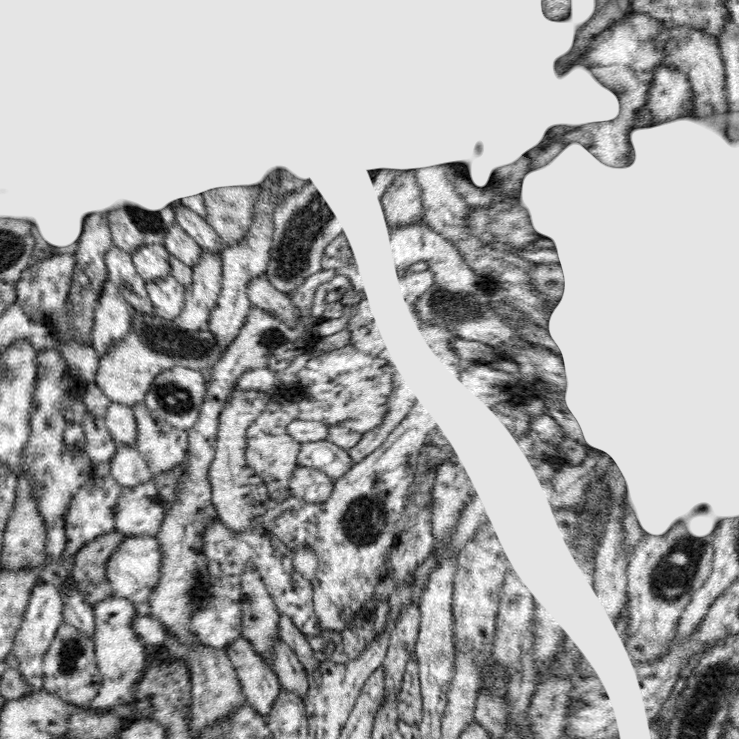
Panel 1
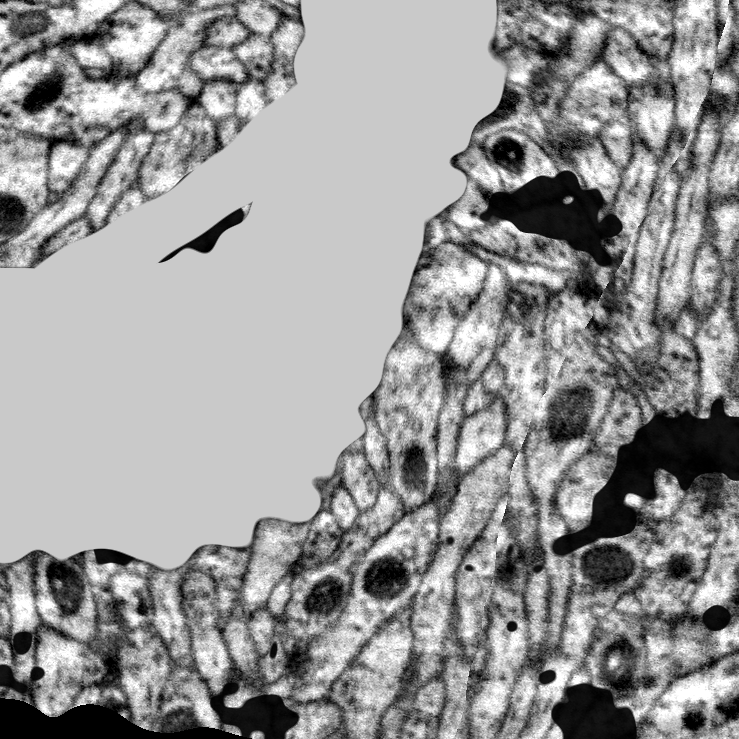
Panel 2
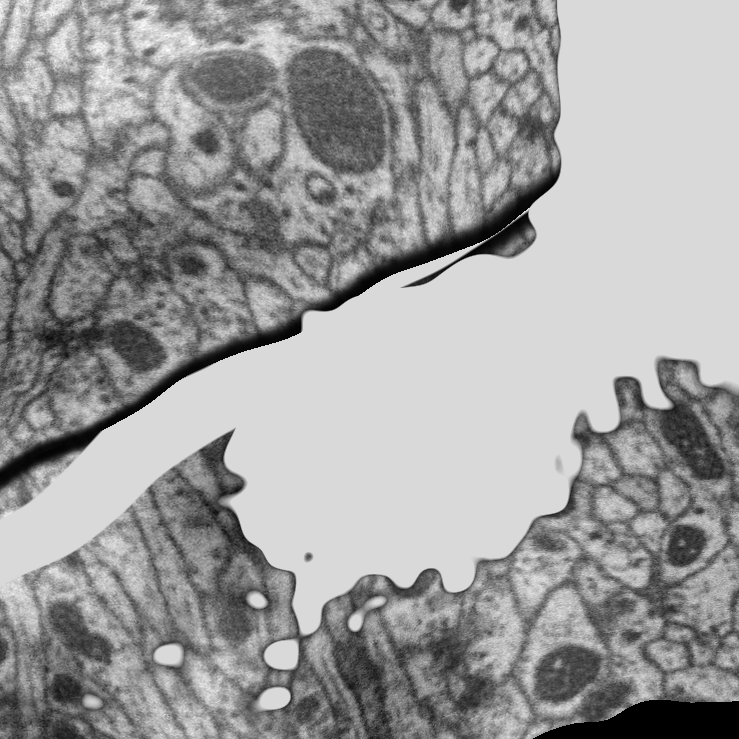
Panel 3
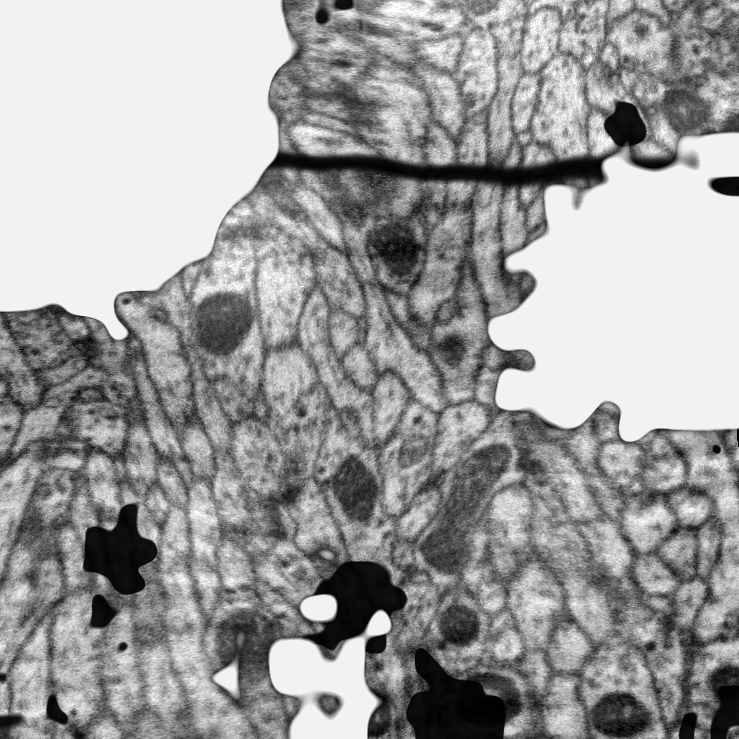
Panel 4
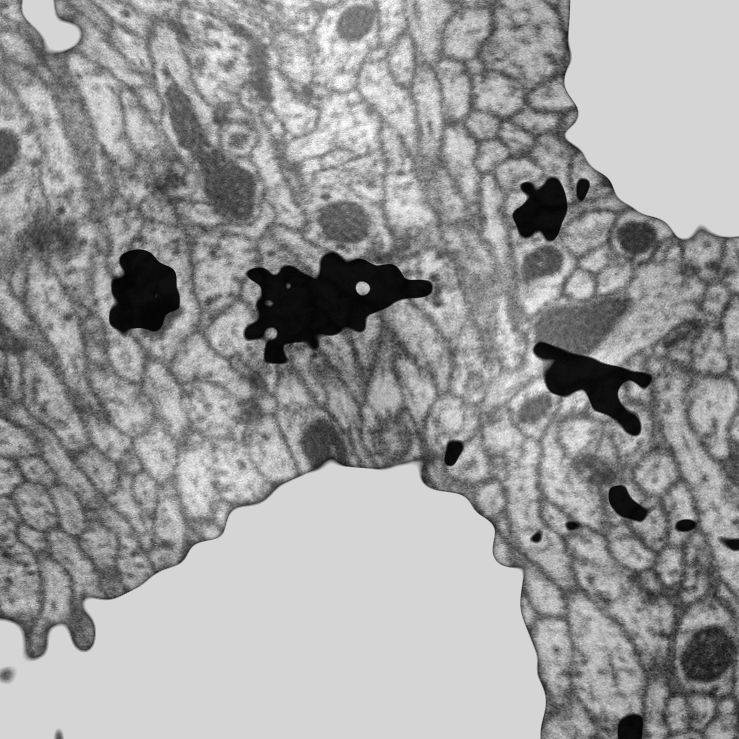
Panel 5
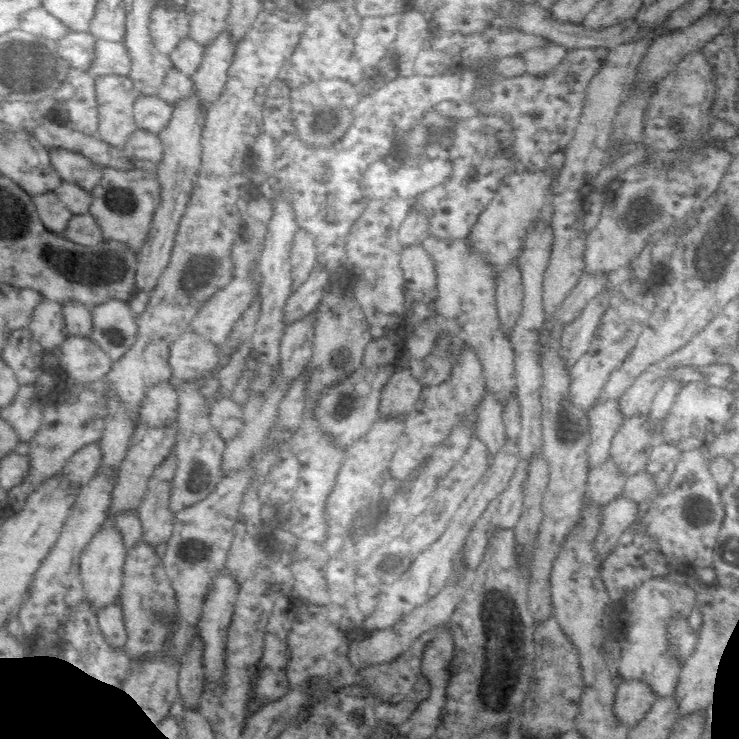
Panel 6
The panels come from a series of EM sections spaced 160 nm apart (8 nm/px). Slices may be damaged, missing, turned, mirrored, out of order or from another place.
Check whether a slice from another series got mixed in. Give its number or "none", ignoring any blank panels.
none

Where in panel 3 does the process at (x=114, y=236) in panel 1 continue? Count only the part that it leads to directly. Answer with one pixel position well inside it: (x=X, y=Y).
(x=531, y=164)

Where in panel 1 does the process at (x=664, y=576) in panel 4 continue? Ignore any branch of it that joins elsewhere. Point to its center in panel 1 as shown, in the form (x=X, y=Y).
(x=132, y=569)

